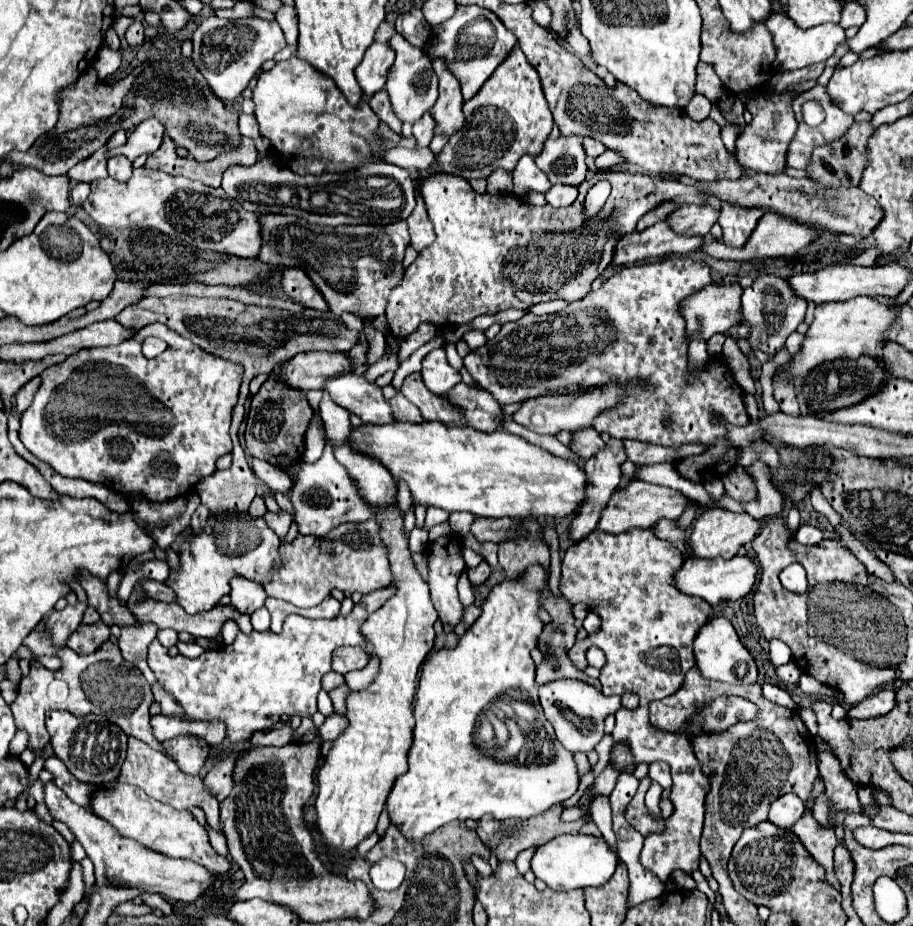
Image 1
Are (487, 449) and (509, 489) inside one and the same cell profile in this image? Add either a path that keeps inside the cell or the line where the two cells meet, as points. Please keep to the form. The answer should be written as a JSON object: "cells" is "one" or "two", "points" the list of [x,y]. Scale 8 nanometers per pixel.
{"cells":"one","points":[[504,468]]}

